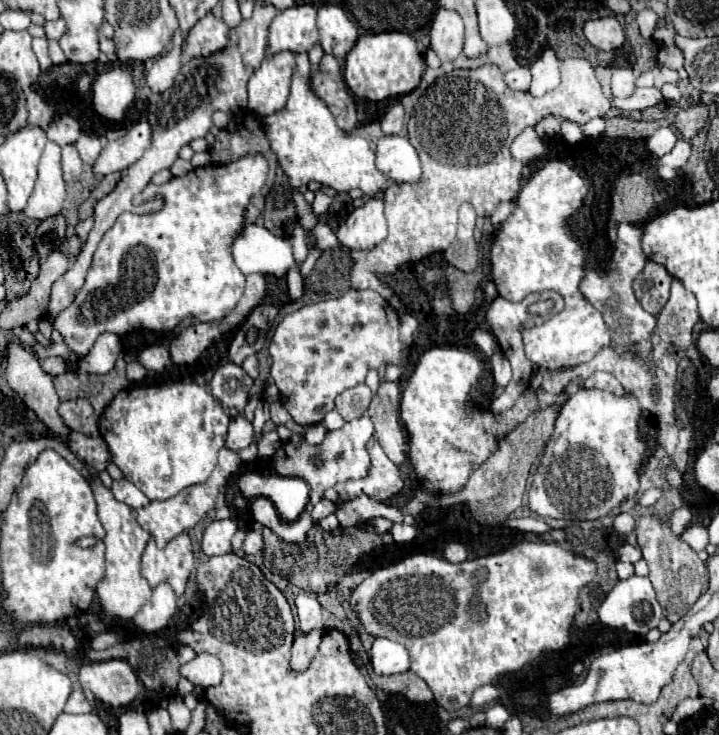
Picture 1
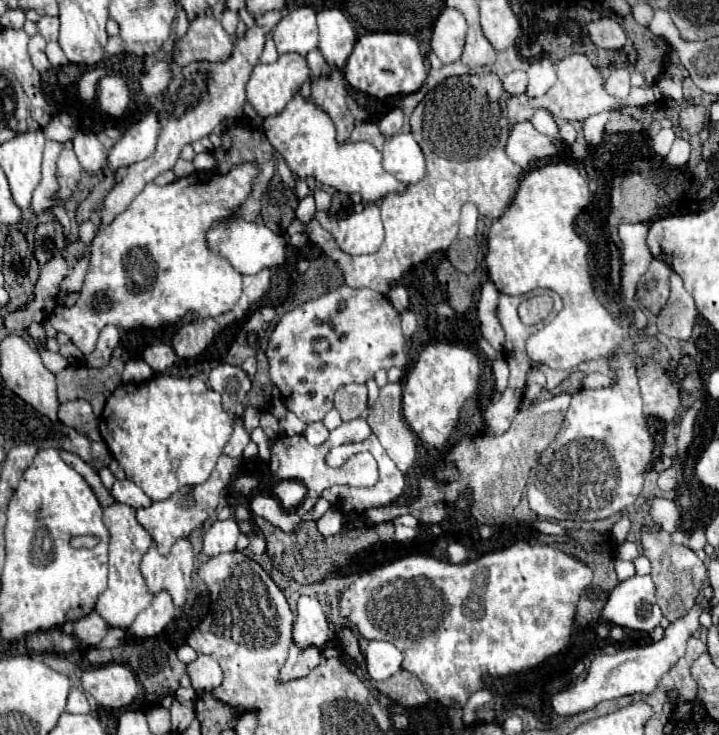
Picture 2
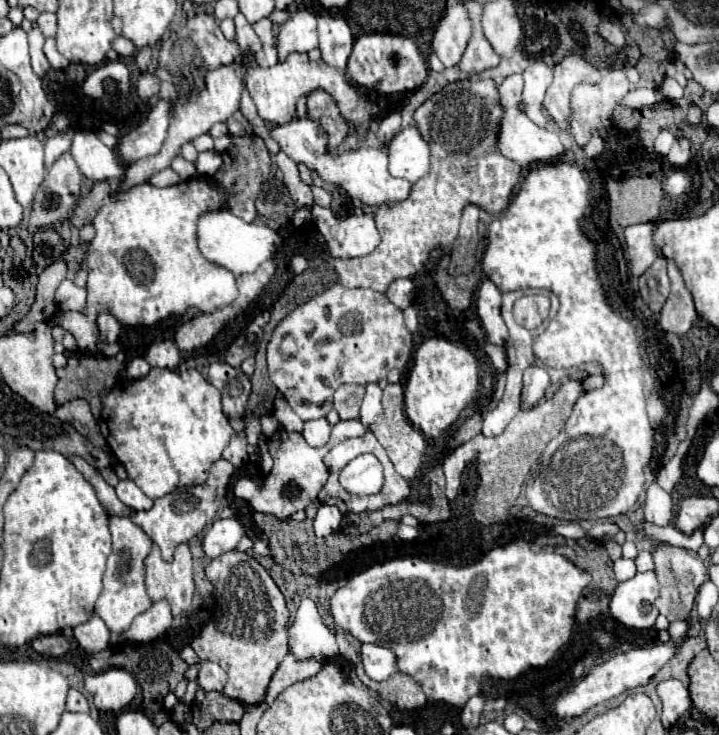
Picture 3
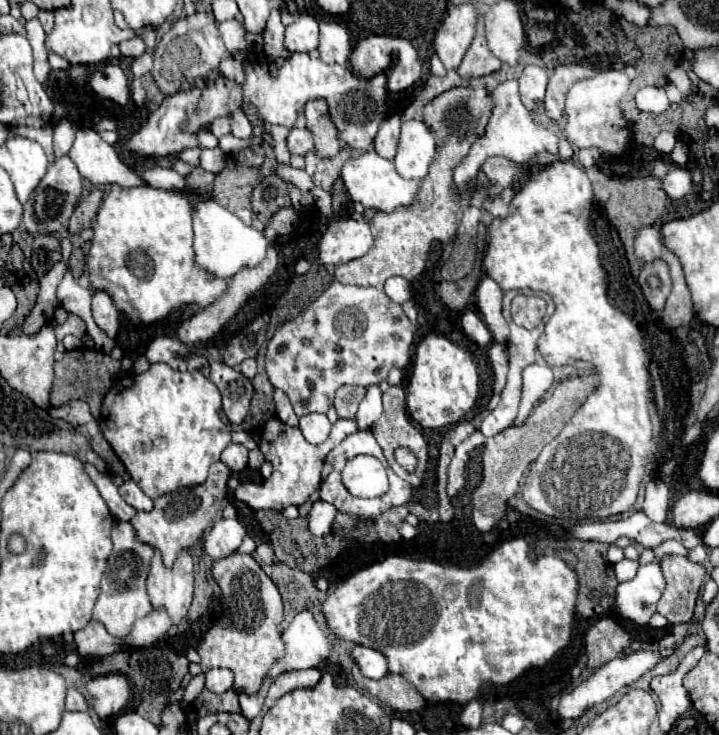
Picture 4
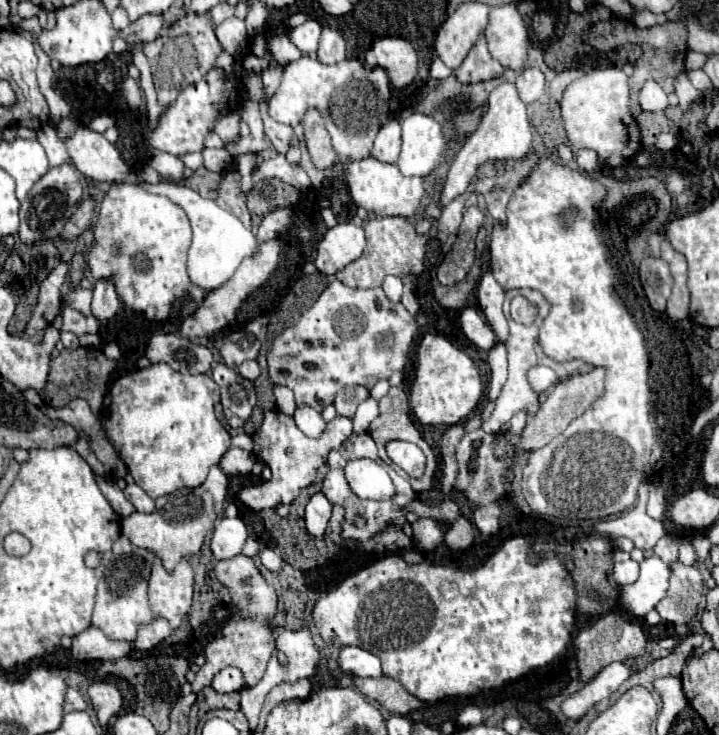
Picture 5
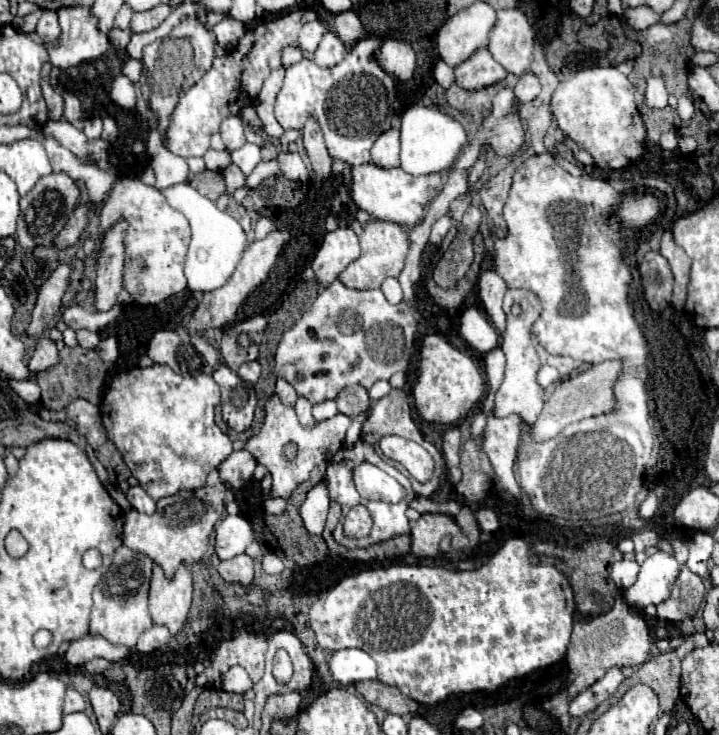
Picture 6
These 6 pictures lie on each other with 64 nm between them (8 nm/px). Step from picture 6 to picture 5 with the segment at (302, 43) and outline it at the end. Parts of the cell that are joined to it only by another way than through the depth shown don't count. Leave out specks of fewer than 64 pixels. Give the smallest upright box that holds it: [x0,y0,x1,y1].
[288,20,320,54]

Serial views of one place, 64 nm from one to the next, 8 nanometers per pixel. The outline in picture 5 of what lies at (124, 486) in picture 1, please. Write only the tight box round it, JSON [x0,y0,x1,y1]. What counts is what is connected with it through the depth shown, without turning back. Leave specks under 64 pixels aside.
[124,484,154,512]

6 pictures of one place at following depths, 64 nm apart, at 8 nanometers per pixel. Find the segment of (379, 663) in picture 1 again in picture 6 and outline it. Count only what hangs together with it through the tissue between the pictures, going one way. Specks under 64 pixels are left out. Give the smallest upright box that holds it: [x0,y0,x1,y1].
[330,648,378,684]

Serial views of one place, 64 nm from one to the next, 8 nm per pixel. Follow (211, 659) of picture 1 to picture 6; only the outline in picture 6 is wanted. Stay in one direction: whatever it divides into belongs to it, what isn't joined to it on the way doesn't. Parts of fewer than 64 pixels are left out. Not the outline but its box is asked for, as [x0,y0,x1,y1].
[220,666,252,694]

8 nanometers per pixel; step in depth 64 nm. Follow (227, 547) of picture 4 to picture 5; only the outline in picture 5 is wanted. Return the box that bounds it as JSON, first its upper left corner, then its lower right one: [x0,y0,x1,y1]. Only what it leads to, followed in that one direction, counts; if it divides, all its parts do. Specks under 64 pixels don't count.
[210,518,248,560]

